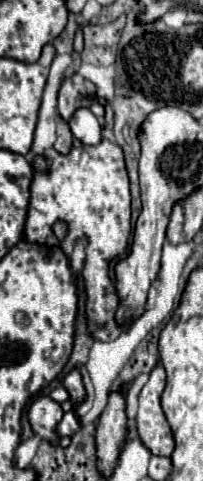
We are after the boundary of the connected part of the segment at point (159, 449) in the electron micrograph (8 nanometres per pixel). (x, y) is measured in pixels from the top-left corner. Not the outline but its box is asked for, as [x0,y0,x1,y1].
[136,363,174,457]

